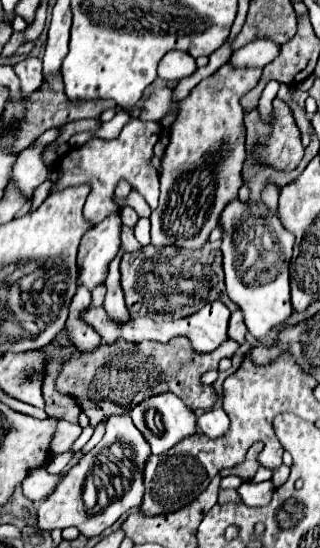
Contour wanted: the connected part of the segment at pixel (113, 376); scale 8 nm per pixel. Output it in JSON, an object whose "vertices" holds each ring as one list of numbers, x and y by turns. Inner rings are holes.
{"vertices":[[177,337,169,343,131,343,121,339,111,345,101,345,91,353,71,357,57,377,57,389,61,393,71,393,77,397,91,425,97,425,105,415,129,413,133,405,163,391,177,393,177,397,181,397,189,409,209,409,215,403,217,395,211,387,201,385,199,377,209,369,217,369,217,363,223,357,233,357,237,349,239,343,233,343,231,339,211,353,193,351,193,345,185,337]]}

